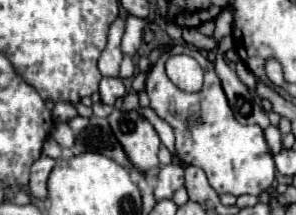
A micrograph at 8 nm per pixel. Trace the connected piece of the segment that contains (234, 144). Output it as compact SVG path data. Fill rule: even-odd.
M173 45L171 51L165 51L157 63L151 67L147 75L147 87L149 105L151 109L173 127L175 133L175 149L183 163L201 167L211 183L211 187L221 193L231 193L235 197L239 195L259 195L267 191L275 179L275 163L273 155L265 143L263 129L257 125L241 125L227 103L225 91L221 87L221 81L215 73L213 63L203 57L197 49L191 49L189 45ZM175 53L189 53L191 57L197 57L199 65L205 71L205 85L199 93L183 93L165 75L165 61Z

